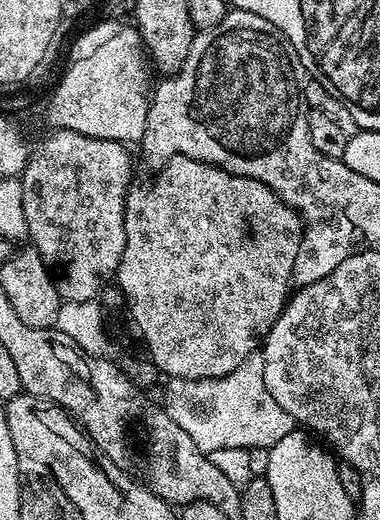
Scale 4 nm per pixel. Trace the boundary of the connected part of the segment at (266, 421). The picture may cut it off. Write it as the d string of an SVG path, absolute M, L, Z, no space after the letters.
M255 351L226 377L207 381L185 381L171 377L165 382L164 408L168 419L180 423L183 431L192 435L192 443L208 454L220 448L244 448L251 451L269 451L284 435L295 432L296 422L276 399L272 399L264 383L264 359Z

